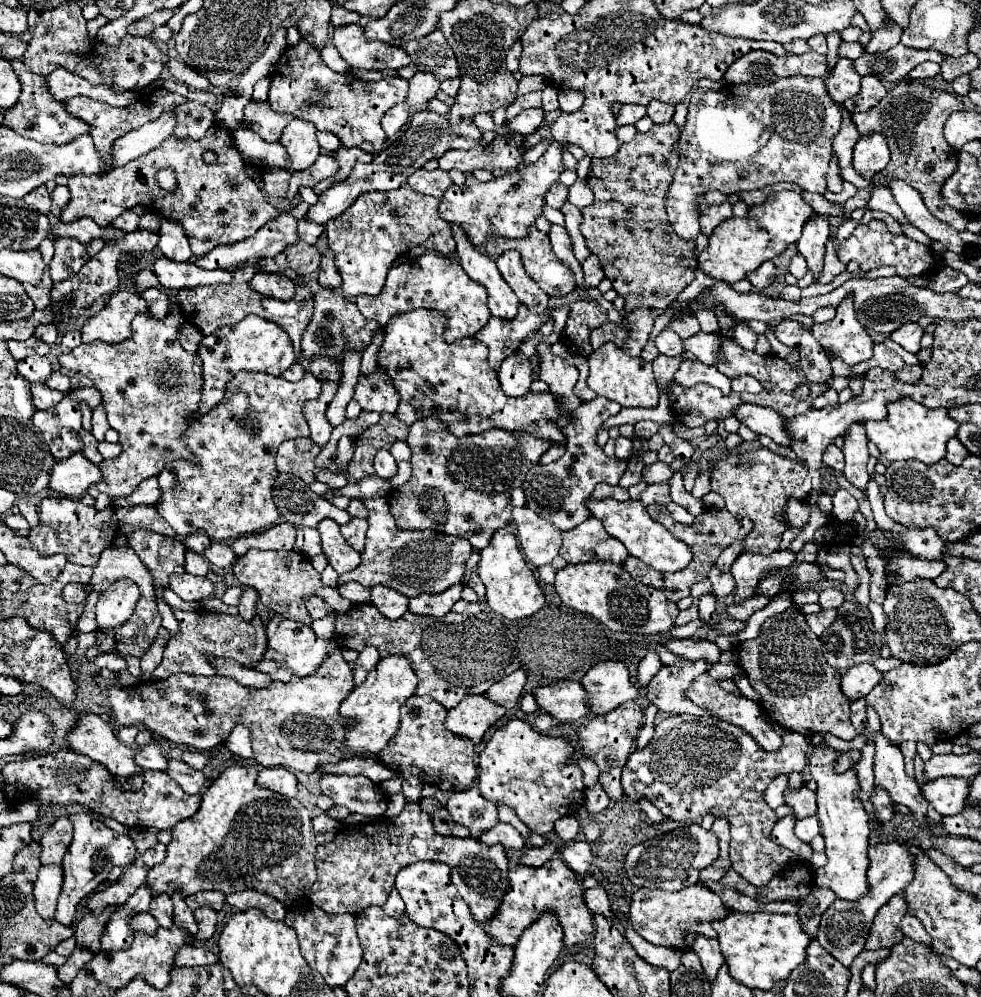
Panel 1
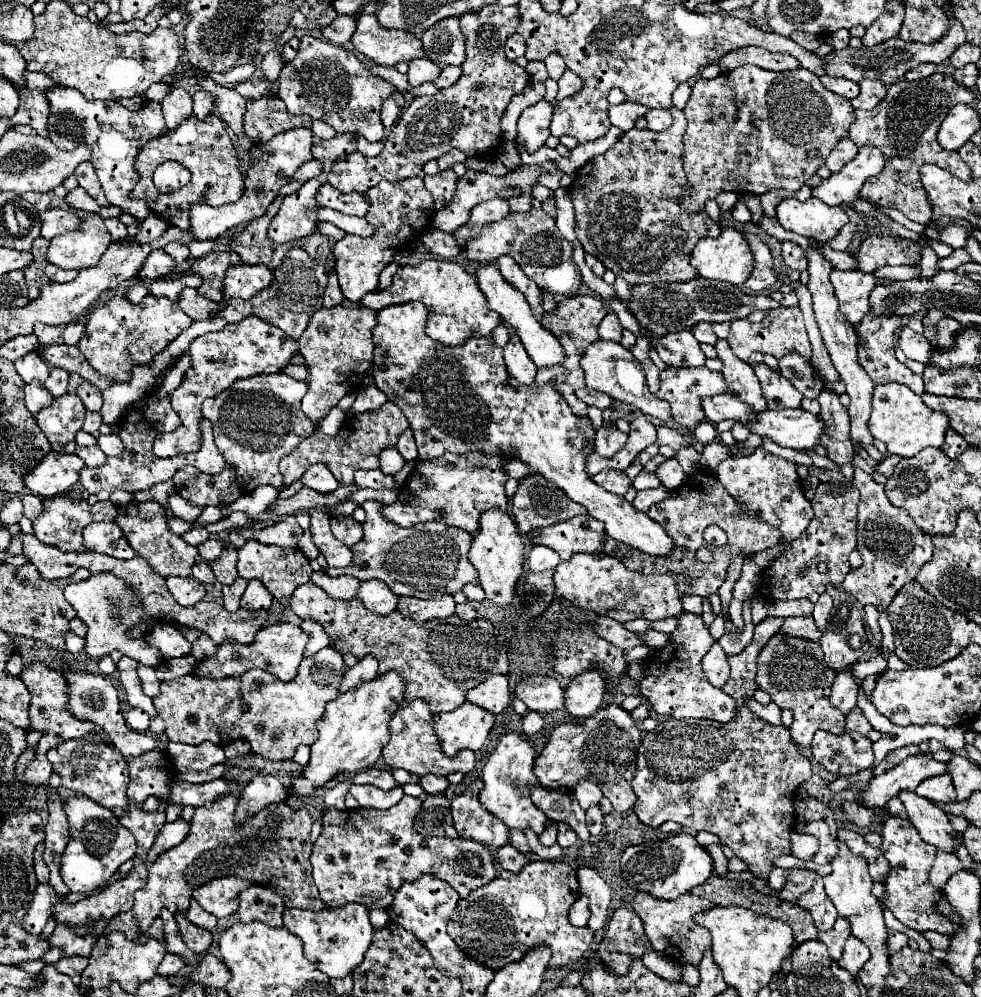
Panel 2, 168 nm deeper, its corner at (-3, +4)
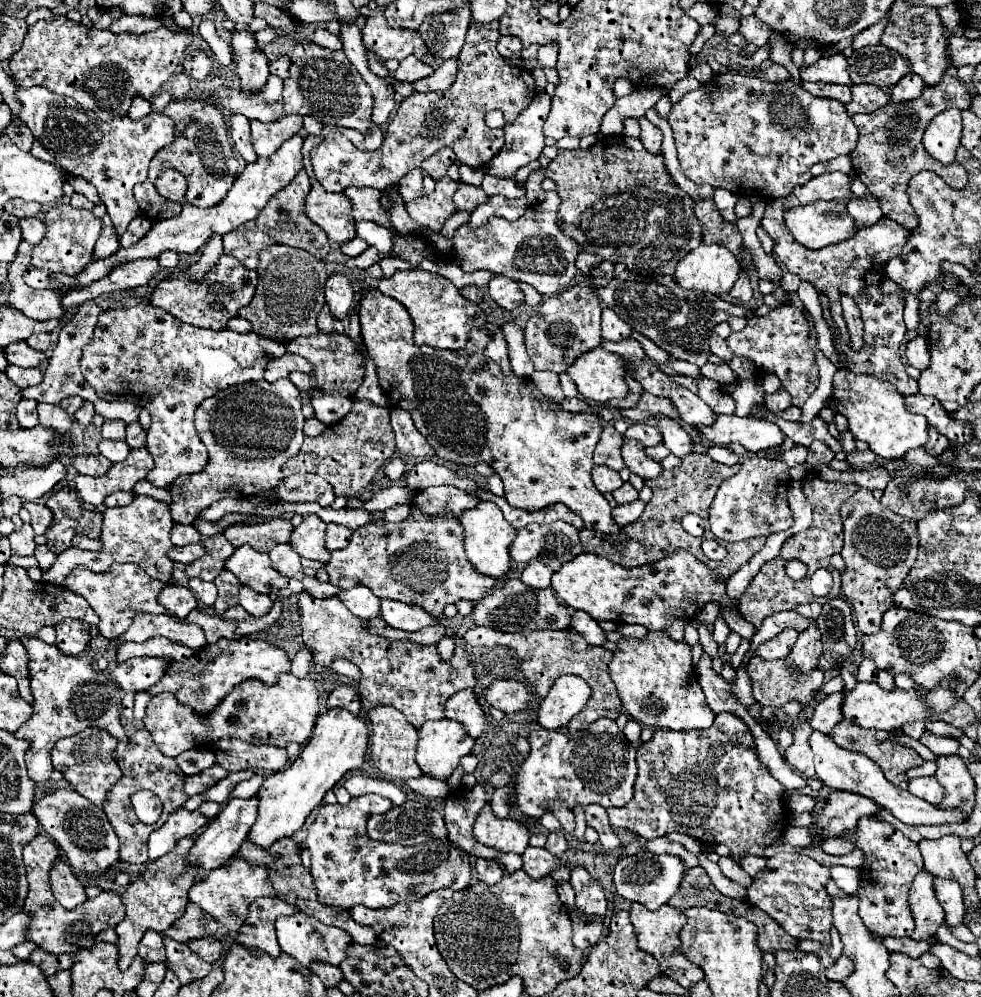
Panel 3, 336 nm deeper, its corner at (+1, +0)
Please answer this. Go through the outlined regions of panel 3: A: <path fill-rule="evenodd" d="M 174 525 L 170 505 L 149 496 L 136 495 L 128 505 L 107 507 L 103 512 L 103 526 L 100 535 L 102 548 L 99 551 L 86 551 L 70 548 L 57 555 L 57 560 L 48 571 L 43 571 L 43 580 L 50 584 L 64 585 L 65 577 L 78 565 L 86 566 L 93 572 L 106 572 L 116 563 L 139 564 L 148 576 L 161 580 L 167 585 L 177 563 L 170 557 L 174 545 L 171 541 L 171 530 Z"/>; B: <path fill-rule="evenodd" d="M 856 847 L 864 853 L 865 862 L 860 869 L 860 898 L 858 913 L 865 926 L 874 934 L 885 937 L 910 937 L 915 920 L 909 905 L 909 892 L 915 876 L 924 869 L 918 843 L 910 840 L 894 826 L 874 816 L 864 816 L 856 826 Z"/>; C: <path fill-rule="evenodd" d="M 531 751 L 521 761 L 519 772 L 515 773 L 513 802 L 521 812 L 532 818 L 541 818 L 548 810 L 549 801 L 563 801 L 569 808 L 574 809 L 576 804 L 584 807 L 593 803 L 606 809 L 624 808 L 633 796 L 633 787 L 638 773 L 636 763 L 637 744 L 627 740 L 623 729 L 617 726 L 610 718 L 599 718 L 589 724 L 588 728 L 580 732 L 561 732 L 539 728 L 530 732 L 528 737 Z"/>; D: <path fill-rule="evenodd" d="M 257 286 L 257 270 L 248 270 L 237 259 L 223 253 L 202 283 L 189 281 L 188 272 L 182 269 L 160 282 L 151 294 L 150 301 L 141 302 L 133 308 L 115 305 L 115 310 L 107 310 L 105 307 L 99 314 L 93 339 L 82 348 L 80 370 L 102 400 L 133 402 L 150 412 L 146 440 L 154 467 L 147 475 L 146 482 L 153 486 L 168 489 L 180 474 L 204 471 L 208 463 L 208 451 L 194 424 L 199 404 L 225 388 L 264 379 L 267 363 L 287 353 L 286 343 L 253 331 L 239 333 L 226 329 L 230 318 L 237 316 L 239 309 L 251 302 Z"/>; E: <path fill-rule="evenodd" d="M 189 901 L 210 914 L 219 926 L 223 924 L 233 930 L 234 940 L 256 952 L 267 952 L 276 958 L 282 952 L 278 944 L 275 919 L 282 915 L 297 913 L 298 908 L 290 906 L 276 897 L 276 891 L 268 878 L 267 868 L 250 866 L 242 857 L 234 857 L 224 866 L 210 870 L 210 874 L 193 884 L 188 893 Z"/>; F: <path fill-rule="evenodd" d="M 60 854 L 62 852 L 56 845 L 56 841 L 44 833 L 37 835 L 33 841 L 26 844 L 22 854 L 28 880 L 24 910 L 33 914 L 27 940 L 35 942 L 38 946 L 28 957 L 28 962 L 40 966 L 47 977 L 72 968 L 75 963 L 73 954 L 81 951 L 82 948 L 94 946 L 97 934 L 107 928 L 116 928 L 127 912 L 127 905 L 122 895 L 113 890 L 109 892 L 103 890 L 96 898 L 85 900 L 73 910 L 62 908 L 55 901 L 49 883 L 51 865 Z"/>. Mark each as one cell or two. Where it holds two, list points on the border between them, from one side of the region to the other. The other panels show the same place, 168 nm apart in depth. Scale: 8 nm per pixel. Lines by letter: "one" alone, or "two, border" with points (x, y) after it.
A: one
B: one
C: one
D: two, border (149, 303), (161, 307), (171, 315), (196, 327), (216, 330), (225, 329)
E: two, border (275, 897), (260, 896), (257, 898), (247, 908), (247, 913), (237, 932)
F: two, border (38, 947), (40, 946), (46, 951), (53, 953), (70, 952), (72, 954)

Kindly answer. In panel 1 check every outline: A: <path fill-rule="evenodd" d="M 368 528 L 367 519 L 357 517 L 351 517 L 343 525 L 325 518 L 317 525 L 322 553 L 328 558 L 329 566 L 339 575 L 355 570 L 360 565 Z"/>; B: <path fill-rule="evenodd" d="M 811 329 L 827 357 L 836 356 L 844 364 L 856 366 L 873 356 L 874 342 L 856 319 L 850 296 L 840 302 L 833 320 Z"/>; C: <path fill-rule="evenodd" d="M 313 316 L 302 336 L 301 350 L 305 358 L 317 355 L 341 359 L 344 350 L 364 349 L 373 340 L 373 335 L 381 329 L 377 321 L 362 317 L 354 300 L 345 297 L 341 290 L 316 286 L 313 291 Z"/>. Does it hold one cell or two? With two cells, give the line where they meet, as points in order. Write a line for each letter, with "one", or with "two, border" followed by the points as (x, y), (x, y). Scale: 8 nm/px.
A: two, border (341, 525), (339, 528), (341, 536), (360, 553)
B: one
C: one

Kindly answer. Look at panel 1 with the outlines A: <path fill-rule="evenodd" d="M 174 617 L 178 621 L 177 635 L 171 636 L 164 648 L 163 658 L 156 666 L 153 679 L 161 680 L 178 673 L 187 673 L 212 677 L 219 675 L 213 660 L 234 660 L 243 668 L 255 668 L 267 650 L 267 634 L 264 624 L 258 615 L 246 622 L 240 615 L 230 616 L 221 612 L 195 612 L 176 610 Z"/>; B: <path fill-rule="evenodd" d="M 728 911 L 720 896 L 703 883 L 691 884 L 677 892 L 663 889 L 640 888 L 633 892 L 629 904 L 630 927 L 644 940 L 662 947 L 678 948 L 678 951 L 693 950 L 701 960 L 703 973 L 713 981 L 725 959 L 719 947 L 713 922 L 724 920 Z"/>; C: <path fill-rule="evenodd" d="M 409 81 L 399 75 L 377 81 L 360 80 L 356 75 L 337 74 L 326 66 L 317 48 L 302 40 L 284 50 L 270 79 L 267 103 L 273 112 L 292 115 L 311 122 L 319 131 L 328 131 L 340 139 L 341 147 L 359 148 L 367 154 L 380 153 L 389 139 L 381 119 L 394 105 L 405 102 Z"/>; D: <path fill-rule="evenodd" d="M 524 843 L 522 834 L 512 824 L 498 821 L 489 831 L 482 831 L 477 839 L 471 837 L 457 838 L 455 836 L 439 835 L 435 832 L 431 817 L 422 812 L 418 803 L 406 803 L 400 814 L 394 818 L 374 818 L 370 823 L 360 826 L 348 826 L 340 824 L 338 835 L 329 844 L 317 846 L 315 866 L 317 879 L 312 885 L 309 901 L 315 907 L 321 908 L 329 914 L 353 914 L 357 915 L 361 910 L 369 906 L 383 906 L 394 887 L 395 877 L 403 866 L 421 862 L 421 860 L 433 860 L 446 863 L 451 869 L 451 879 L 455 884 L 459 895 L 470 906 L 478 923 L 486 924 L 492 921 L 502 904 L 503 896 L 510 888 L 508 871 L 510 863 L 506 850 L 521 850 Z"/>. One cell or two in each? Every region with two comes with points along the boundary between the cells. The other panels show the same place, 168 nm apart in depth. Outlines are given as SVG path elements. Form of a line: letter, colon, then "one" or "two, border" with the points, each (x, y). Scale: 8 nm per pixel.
A: one
B: two, border (716, 937), (699, 934), (693, 939), (692, 949)
C: one
D: two, border (477, 838), (483, 843), (490, 845), (499, 843), (507, 848)

